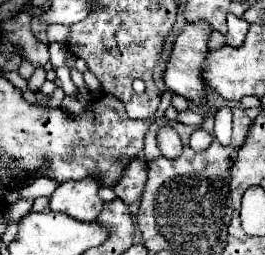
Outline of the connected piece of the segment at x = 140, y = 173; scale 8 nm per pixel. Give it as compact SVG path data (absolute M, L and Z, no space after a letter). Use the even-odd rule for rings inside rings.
M134 159L130 163L130 169L126 169L126 177L122 177L122 181L114 185L114 193L128 205L136 203L144 193L146 177L148 177L146 163L140 159Z

